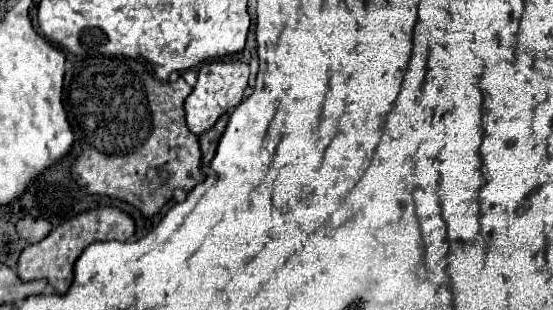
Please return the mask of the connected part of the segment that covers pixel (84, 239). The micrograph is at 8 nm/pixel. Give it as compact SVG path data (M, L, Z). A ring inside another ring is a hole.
M100 207L92 211L84 211L78 217L72 217L50 231L40 243L28 245L18 259L18 277L22 281L46 279L56 293L64 293L72 283L72 269L80 253L96 241L126 241L134 235L134 221L130 215L120 211L118 207Z

